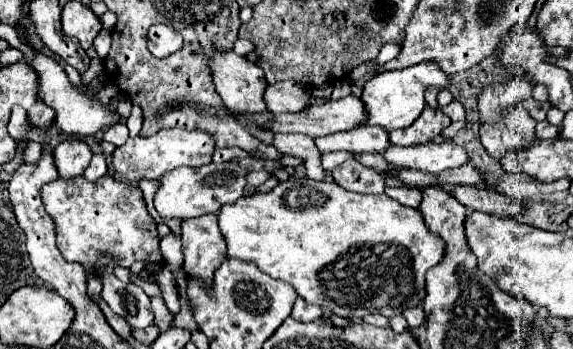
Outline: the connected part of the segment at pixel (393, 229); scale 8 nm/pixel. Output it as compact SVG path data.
M289 178L287 182L277 184L271 192L265 192L265 194L255 192L249 196L241 196L241 200L237 200L233 204L225 204L225 208L221 208L221 212L219 212L219 228L227 240L227 246L229 246L227 258L253 262L263 274L291 284L297 290L297 294L303 300L307 300L307 304L317 304L325 310L331 310L331 314L337 314L337 316L359 316L359 318L363 318L367 314L397 316L407 308L419 306L425 298L425 272L429 268L433 268L435 264L439 264L443 258L441 240L427 230L427 226L423 224L423 216L417 208L403 206L385 194L375 194L375 196L373 194L357 194L357 192L349 192L349 190L341 188L337 182L315 182L309 178Z

